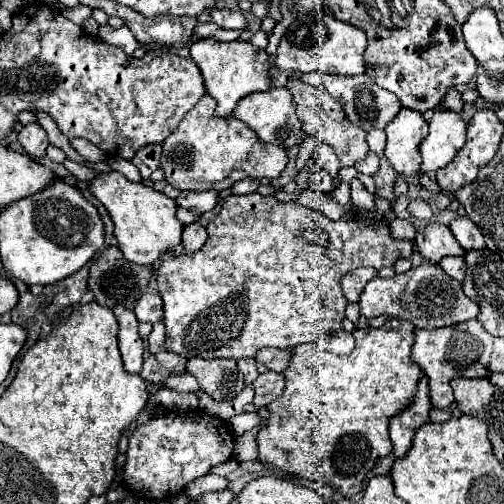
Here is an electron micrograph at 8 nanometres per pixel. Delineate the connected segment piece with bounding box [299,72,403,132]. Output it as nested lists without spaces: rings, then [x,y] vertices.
[[[311,72],[311,74],[301,74],[299,78],[307,84],[311,84],[311,86],[323,86],[329,94],[343,100],[345,116],[353,124],[365,128],[367,132],[373,130],[373,128],[385,128],[389,124],[389,120],[393,120],[399,114],[399,110],[403,108],[403,104],[399,102],[399,98],[393,92],[373,84],[373,80],[369,80],[367,74],[359,74],[359,76],[325,76],[321,72]]]

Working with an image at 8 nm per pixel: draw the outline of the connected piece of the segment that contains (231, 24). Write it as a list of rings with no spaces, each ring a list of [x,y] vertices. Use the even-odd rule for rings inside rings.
[[[213,10],[211,18],[215,24],[219,24],[221,28],[227,30],[235,30],[235,28],[245,28],[247,26],[247,18],[243,16],[243,12],[231,12],[231,10]]]

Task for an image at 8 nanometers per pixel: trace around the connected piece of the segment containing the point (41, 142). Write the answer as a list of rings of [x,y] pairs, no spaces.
[[[35,122],[27,124],[21,128],[19,132],[19,144],[25,148],[25,152],[31,156],[31,158],[39,158],[39,156],[45,156],[45,150],[49,146],[49,140],[47,140],[47,132]]]

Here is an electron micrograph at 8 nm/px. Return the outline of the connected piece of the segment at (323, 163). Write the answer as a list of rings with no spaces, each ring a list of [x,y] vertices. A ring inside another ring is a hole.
[[[319,144],[319,146],[315,148],[313,160],[315,160],[315,164],[317,164],[319,168],[323,168],[323,170],[329,172],[333,178],[337,178],[339,170],[341,170],[341,164],[339,164],[335,152],[333,152],[327,144]]]

